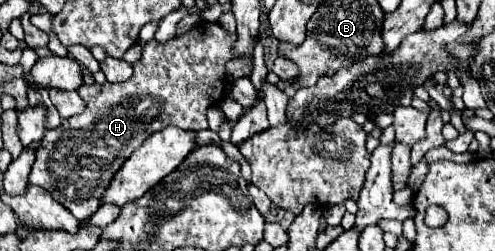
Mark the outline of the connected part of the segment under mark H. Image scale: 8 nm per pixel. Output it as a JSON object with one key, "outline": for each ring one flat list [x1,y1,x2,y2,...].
{"outline":[[198,23,188,33,178,35,166,43,158,43,156,39,144,45,142,59,134,65,134,75,124,83,92,83,76,89,80,97,86,101,84,113,64,119,56,129,48,129,44,139,36,149,36,161,30,171,30,185,44,187,52,193,56,201,60,201,72,215,86,221,98,207,98,199,108,187,114,173,122,167,122,163,130,157,134,149,138,149,150,133,156,133,168,125,176,125,186,131,208,129,206,111,214,103,218,103,226,93,226,61,232,59,232,43,234,35,228,35,218,23]]}

